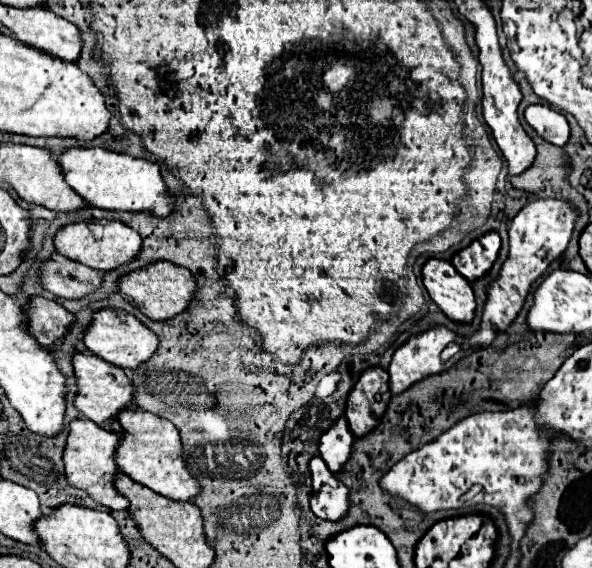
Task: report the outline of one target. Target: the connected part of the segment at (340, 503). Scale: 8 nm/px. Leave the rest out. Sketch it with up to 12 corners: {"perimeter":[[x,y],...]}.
{"perimeter":[[318,456],[308,466],[312,512],[340,520],[348,510],[348,488]]}

